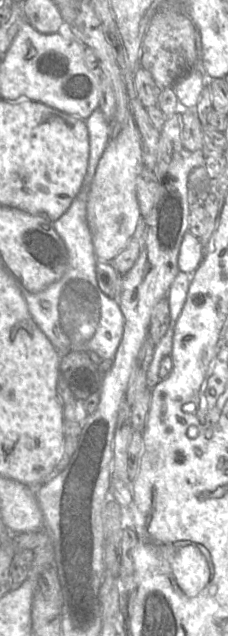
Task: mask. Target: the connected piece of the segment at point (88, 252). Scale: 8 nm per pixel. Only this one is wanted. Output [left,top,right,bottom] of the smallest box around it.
[21,107,124,359]

